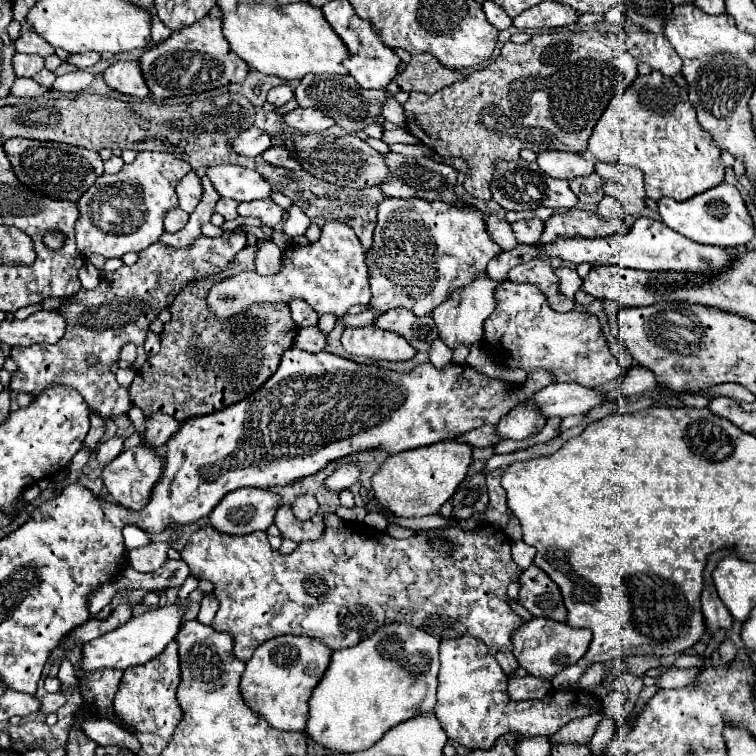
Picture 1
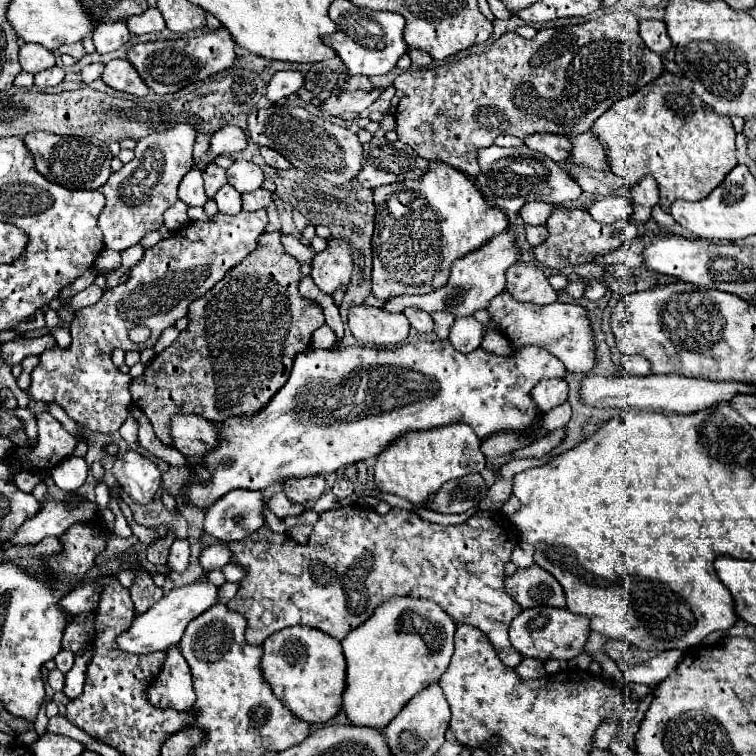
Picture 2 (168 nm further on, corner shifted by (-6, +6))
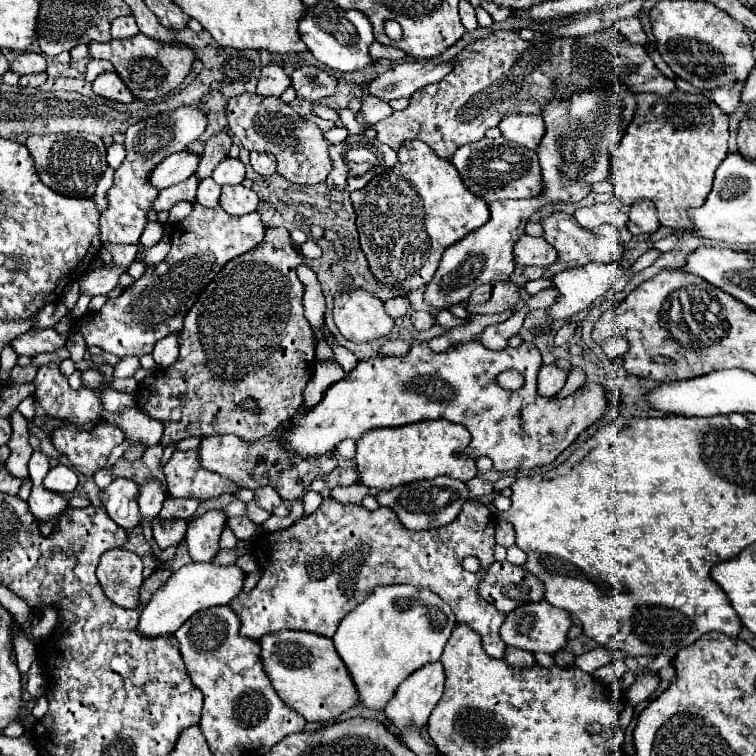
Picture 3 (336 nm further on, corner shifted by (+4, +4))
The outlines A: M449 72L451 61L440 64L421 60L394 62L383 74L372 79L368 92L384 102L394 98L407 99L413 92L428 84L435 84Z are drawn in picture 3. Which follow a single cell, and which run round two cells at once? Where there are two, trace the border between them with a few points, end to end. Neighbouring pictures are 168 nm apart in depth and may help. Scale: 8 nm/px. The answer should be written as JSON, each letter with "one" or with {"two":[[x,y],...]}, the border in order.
{"A":"one"}

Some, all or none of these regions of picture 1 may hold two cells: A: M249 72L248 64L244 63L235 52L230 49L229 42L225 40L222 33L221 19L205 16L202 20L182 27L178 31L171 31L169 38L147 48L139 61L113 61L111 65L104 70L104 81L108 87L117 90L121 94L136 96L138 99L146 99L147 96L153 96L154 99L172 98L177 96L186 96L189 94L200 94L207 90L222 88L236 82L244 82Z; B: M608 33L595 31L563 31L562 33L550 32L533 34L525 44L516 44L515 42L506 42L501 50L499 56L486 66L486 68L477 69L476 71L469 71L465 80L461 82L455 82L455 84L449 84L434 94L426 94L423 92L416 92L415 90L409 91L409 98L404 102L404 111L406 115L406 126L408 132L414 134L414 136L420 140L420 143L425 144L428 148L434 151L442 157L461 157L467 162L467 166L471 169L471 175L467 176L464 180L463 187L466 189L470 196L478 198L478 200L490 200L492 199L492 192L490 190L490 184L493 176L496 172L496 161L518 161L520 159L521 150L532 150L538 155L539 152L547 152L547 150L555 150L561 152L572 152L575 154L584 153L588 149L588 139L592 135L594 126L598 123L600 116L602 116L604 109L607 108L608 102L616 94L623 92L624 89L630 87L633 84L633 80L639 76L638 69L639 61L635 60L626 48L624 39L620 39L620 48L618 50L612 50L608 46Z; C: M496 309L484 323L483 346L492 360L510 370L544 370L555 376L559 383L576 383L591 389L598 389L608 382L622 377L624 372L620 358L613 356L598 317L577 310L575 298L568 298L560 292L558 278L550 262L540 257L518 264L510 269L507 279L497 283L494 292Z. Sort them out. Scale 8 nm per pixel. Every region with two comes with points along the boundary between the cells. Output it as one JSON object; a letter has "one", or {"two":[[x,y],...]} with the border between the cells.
{"A":{"two":[[139,61],[143,80],[151,94]]},"B":"one","C":{"two":[[507,279],[535,284],[544,294],[546,301],[558,311],[564,312],[576,309]]}}

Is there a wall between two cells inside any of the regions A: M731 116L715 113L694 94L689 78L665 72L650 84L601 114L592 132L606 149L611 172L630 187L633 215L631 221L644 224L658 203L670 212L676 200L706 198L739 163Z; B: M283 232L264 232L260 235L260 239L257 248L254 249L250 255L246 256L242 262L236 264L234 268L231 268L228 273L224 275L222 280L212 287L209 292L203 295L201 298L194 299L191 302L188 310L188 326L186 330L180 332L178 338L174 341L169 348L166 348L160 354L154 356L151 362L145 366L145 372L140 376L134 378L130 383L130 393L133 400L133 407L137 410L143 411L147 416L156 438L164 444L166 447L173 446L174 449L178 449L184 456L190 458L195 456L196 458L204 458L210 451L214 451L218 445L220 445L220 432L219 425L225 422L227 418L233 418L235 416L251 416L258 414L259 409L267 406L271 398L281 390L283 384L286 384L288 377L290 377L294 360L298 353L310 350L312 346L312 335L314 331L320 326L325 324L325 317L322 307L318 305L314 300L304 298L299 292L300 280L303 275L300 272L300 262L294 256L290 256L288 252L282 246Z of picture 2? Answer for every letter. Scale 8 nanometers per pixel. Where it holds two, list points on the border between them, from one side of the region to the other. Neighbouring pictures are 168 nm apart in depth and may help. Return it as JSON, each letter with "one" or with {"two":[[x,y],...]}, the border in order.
{"A":{"two":[[630,187],[638,183],[647,174],[651,175],[658,187],[659,202]]},"B":{"two":[[218,425],[201,415],[176,413],[170,419],[170,442],[172,445]]}}

